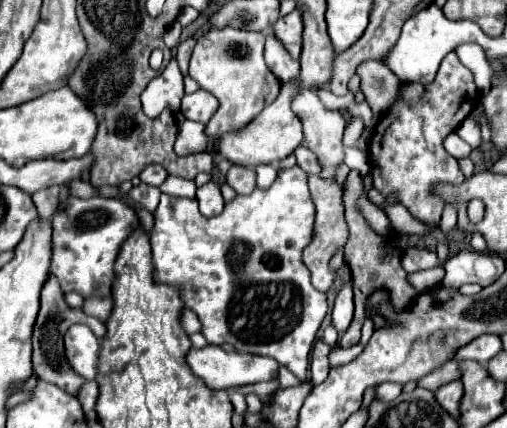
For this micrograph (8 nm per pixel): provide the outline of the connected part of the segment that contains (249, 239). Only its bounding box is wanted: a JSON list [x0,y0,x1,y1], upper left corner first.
[151,166,327,384]

